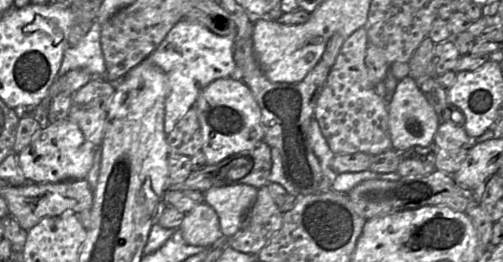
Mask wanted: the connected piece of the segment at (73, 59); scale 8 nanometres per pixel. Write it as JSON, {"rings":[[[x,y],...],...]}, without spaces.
{"rings":[[[96,19],[79,44],[69,46],[65,50],[58,75],[63,76],[76,68],[87,69],[93,79],[105,78],[106,64],[101,46],[101,24]]]}

